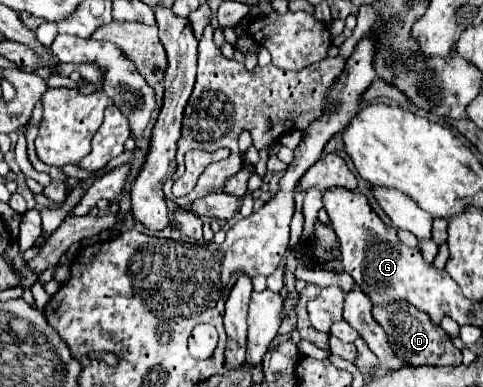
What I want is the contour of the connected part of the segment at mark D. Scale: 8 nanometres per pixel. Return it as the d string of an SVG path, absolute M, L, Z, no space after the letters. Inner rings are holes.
M394 303L392 307L374 307L372 315L378 321L378 325L386 331L394 353L398 357L406 359L408 365L412 365L412 367L420 367L420 365L460 365L462 351L452 345L452 341L442 331L442 327L436 327L428 319L428 315L424 315L422 311L416 311L416 307L412 307L408 303Z

